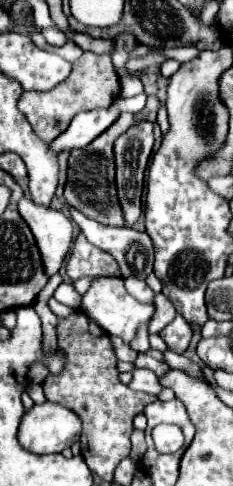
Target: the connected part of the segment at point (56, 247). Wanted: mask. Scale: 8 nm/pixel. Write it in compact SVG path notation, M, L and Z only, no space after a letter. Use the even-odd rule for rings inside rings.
M24 197L18 203L18 211L22 219L28 223L36 239L36 245L40 247L40 255L44 259L44 271L48 271L48 277L52 277L62 267L62 261L70 249L74 237L74 225L64 213L36 205L28 197Z

